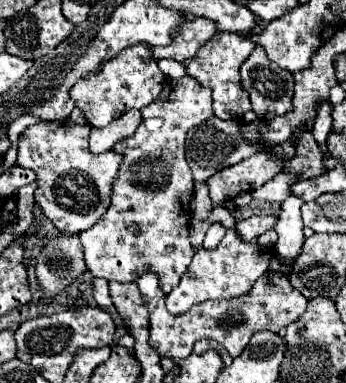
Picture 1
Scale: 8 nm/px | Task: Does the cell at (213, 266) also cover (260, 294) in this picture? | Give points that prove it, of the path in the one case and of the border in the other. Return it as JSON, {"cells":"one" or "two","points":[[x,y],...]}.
{"cells":"two","points":[[166,295],[166,308],[168,308],[170,314],[185,314],[192,306],[200,304],[200,302],[243,297],[269,271]]}

